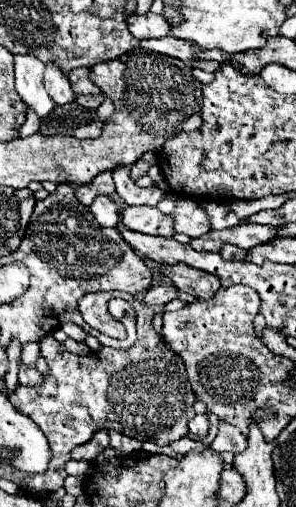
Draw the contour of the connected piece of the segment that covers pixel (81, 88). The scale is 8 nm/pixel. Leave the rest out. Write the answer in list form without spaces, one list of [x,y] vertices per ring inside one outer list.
[[[81,67],[81,69],[73,69],[69,73],[69,83],[73,85],[75,95],[93,95],[93,93],[101,93],[101,89],[97,89],[97,85],[93,85],[89,81],[89,69]]]

